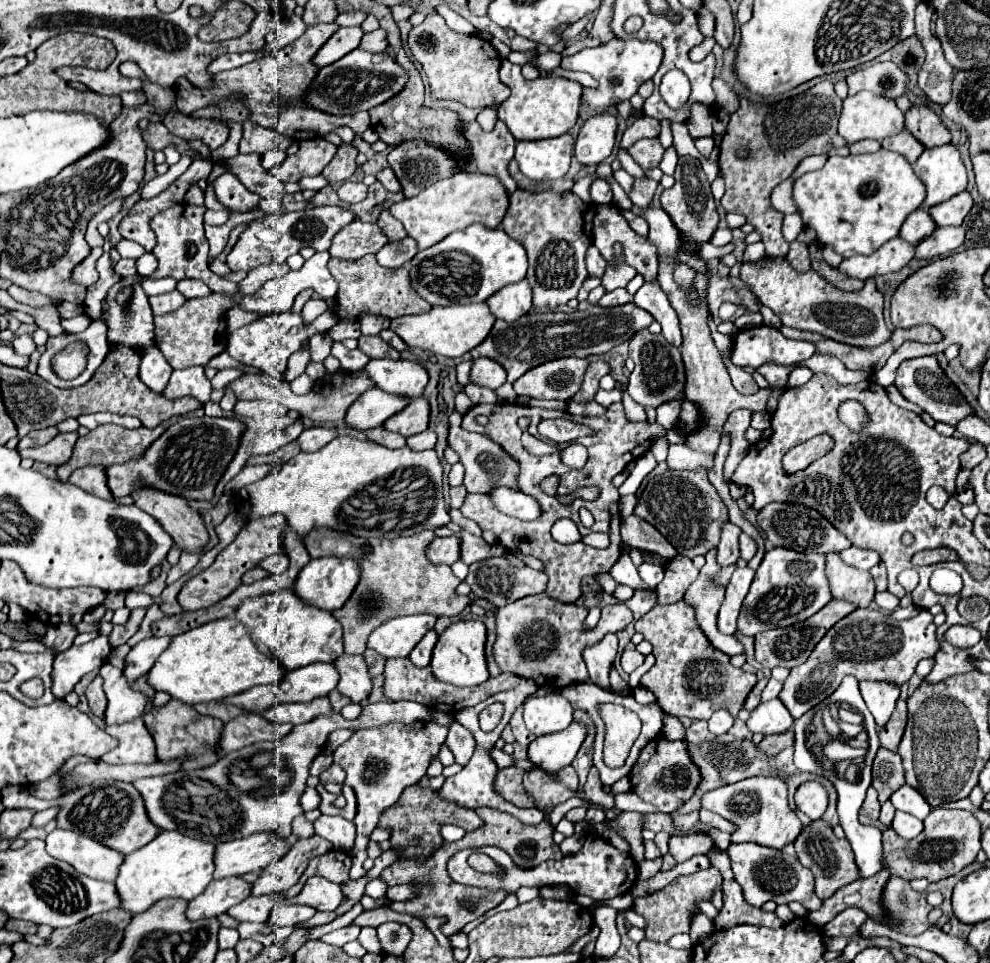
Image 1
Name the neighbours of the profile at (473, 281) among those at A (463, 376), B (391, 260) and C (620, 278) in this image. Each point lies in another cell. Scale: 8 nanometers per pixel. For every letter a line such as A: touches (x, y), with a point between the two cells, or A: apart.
A: apart
B: touches (413, 257)
C: apart

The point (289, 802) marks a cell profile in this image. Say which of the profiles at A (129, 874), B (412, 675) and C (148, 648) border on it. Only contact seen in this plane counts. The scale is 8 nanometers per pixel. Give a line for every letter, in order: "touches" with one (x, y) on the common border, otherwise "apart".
A: touches (189, 836)
B: touches (412, 701)
C: apart

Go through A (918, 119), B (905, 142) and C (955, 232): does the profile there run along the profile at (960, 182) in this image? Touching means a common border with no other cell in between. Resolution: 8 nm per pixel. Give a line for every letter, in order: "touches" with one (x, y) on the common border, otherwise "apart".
A: touches (938, 146)
B: touches (918, 157)
C: apart

